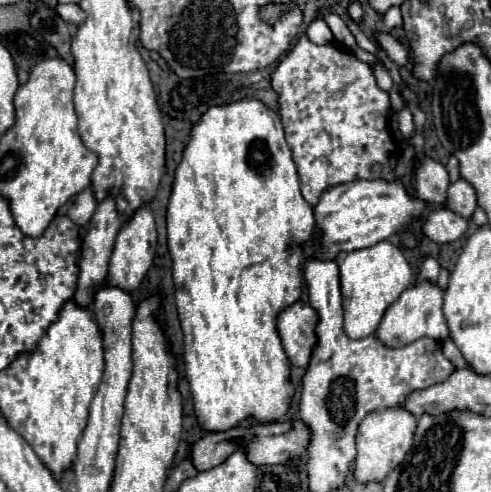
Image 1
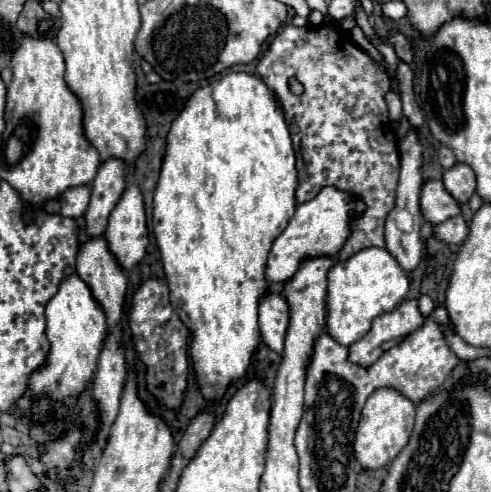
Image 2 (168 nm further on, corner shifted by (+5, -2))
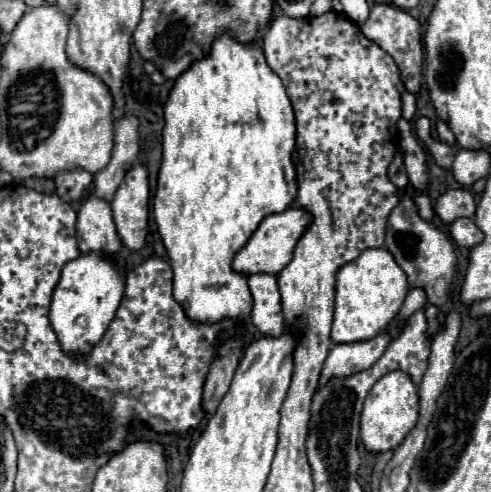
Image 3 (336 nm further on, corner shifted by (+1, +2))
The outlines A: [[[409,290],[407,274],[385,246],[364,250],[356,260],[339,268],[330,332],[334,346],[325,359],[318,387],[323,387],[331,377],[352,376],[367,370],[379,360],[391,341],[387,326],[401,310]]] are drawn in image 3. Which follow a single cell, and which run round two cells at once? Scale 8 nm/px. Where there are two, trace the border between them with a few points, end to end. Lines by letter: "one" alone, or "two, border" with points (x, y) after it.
A: two, border (385, 331), (381, 330), (369, 339), (339, 344), (334, 343)

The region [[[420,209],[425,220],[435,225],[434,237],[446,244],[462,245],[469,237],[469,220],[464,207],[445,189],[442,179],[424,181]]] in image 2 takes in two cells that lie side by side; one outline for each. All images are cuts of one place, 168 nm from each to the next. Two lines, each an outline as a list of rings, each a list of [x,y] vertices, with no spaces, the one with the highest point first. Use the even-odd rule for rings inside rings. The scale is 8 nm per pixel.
[[[442,179],[424,181],[420,209],[425,220],[433,225],[442,224],[449,218],[464,214],[464,207],[445,189]]]
[[[462,214],[435,225],[433,236],[446,244],[462,245],[470,232],[469,220],[463,220],[465,217],[465,214]]]

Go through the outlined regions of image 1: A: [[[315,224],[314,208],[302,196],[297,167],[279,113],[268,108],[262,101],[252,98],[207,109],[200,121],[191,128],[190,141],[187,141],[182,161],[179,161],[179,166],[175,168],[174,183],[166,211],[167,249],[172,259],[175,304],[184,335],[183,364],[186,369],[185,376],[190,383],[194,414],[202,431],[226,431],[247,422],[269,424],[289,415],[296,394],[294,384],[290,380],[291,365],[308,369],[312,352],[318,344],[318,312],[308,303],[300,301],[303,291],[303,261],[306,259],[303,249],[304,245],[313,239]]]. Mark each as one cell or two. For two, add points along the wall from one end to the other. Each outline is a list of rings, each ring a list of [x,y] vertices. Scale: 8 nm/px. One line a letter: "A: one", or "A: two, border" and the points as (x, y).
A: two, border (299, 301), (288, 305), (276, 318), (279, 338), (291, 364)

